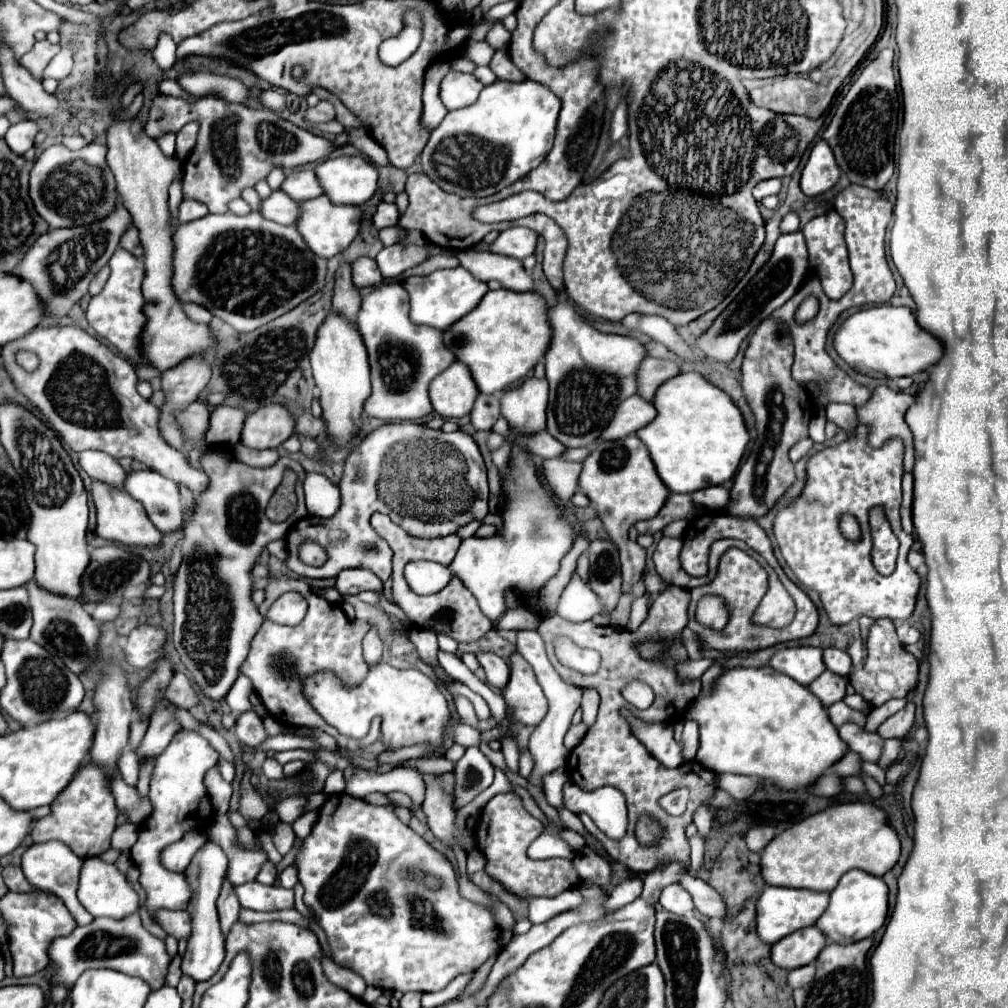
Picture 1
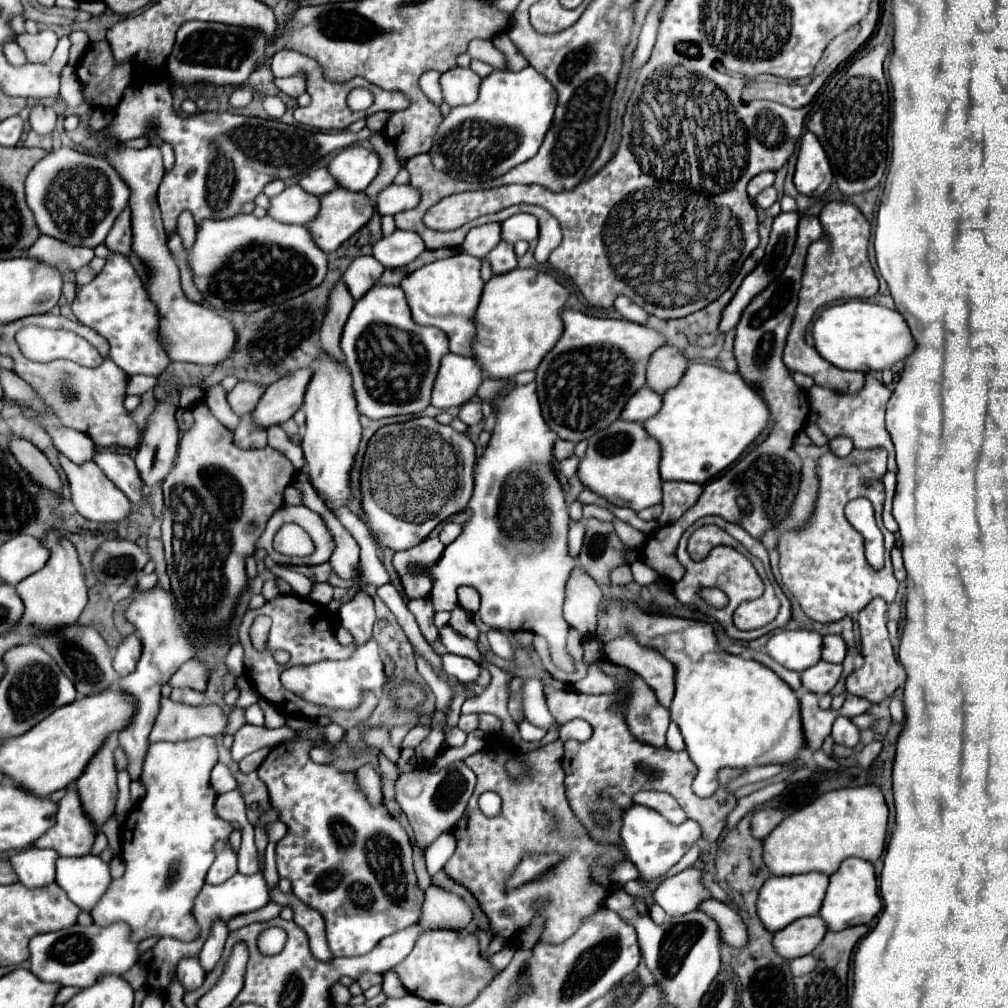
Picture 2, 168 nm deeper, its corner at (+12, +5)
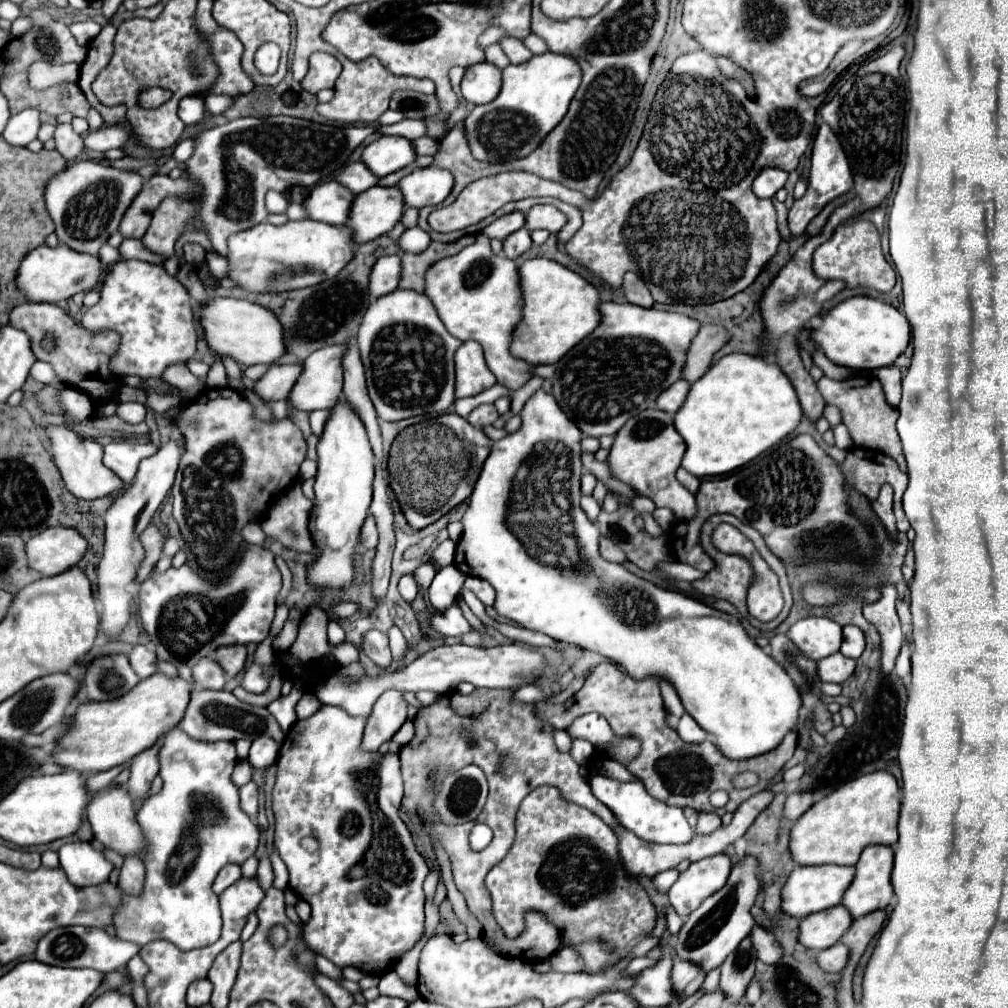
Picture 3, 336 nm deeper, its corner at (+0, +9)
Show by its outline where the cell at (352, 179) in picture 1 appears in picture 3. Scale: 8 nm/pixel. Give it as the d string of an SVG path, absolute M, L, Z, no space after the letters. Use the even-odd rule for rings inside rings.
M382 135L378 141L370 143L362 161L370 167L370 171L378 177L386 177L402 167L408 167L416 161L416 151L410 139L400 135Z

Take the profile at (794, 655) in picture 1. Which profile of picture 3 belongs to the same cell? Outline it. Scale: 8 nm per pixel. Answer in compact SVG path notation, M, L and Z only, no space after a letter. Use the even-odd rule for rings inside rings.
M806 617L788 629L788 637L806 657L820 661L840 651L842 627L828 617Z

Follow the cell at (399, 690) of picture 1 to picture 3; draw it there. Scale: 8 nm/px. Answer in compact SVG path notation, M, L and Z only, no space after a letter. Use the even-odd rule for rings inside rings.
M366 631L364 633L364 639L362 639L362 645L360 649L380 667L388 667L392 663L390 659L390 647L388 647L388 635L382 633L382 631Z

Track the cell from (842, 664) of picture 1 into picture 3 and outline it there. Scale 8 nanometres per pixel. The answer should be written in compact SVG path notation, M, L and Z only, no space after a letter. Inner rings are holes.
M846 625L844 627L844 641L842 641L842 649L840 653L850 657L850 659L858 659L864 651L864 633L860 627L854 627L854 625Z

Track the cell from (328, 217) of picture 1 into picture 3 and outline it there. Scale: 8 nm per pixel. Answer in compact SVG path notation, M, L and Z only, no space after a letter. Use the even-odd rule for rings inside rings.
M372 187L356 195L348 225L354 231L356 243L372 241L400 223L406 203L402 201L402 191L398 187Z

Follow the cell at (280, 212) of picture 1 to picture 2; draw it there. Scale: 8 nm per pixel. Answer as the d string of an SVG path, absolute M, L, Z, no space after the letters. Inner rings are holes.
M290 183L280 195L270 197L268 215L280 223L306 225L318 213L318 197L302 191L296 183Z

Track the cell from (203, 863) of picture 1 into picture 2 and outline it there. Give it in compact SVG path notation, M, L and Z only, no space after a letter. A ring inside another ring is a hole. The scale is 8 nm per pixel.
M184 957L178 963L176 973L178 973L178 979L184 983L186 991L198 989L202 985L202 981L204 981L204 975L206 975L206 971L202 969L198 957Z

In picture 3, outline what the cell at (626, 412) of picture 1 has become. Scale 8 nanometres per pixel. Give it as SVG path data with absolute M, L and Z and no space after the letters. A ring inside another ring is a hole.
M680 379L680 381L676 381L676 385L672 385L670 389L666 389L666 391L658 397L656 407L674 415L674 413L684 405L684 401L686 401L686 397L688 397L688 391L690 391L690 383L688 383L686 379Z

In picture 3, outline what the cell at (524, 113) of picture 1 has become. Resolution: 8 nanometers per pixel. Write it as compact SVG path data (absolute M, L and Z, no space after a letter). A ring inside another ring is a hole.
M552 51L534 55L530 61L520 65L508 65L502 75L500 95L488 105L474 107L474 111L466 117L466 137L472 155L490 163L502 163L530 155L562 121L580 81L582 71L578 61Z

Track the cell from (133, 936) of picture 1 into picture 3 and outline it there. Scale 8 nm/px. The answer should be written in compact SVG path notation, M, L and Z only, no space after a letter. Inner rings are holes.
M60 927L50 933L46 933L36 947L36 959L46 965L56 965L56 967L86 967L86 969L96 969L102 973L110 973L116 969L126 967L126 963L138 955L140 947L128 941L122 941L118 937L112 937L104 929L88 929L88 927Z

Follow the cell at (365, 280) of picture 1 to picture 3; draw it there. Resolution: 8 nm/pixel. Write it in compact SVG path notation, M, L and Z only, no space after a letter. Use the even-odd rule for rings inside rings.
M388 255L380 257L370 273L370 295L372 299L382 297L384 293L392 293L400 283L400 257Z

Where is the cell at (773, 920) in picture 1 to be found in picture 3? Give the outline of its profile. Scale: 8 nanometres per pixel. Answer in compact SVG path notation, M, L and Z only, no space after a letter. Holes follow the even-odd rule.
M798 865L790 873L790 877L782 889L782 911L802 919L814 911L824 911L828 907L834 907L834 905L842 903L842 893L852 879L854 879L854 867L846 867L846 865Z

